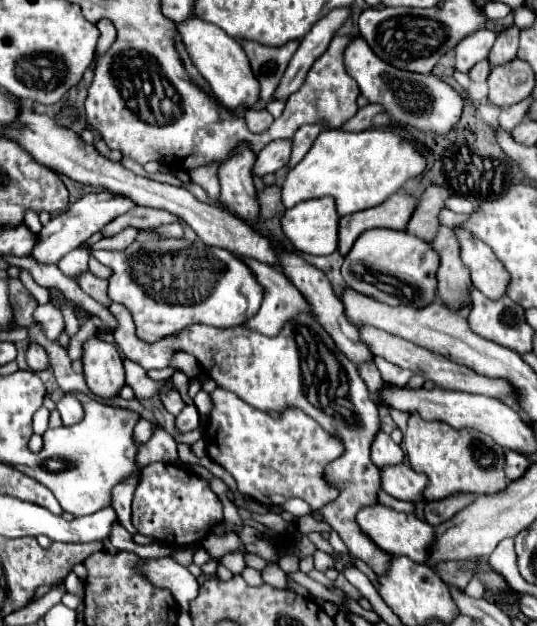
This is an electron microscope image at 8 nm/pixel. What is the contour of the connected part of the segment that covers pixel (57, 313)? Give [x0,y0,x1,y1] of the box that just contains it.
[33,302,65,340]

